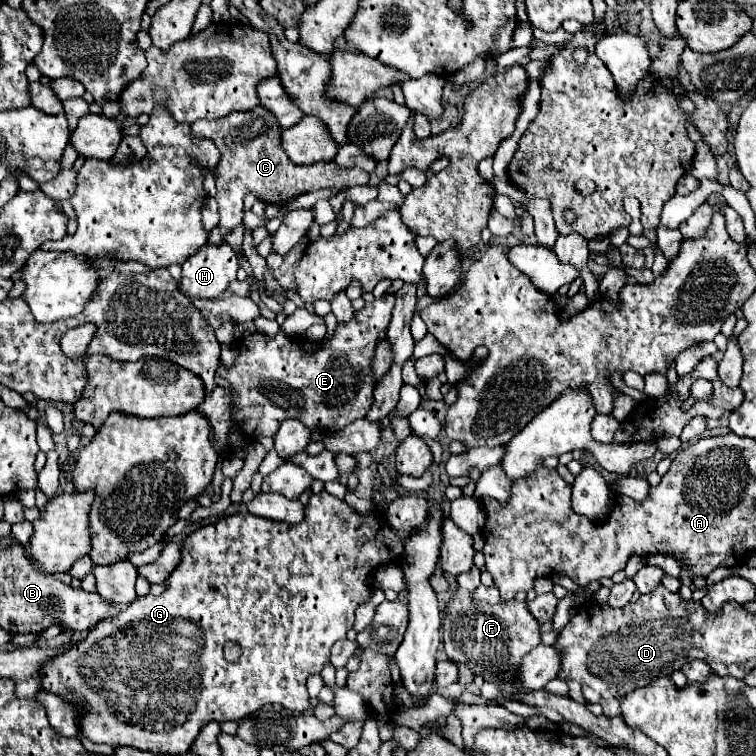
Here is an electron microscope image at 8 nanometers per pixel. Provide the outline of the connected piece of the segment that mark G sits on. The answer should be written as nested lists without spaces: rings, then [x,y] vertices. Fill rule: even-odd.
[[[322,491],[318,495],[310,497],[310,503],[306,505],[306,517],[302,523],[288,527],[286,523],[272,523],[270,519],[262,519],[256,515],[230,515],[224,517],[212,525],[200,527],[194,533],[190,533],[182,543],[182,561],[172,571],[170,579],[162,585],[152,585],[150,593],[146,597],[138,597],[134,603],[130,603],[122,613],[102,619],[102,623],[94,625],[88,631],[88,637],[76,643],[70,643],[62,655],[56,655],[54,659],[46,659],[42,665],[42,691],[54,693],[62,697],[66,703],[76,707],[78,711],[78,727],[80,735],[88,737],[92,743],[100,745],[112,745],[112,747],[138,747],[150,753],[168,753],[168,755],[180,755],[190,749],[192,741],[198,737],[200,729],[210,721],[238,721],[256,709],[260,709],[266,703],[280,703],[282,707],[290,711],[306,711],[310,707],[308,691],[306,691],[306,679],[314,673],[320,673],[322,667],[330,661],[330,649],[338,639],[346,637],[346,631],[354,625],[354,609],[364,603],[372,591],[370,577],[376,567],[382,563],[396,561],[400,563],[404,559],[402,545],[404,539],[410,533],[392,529],[386,519],[380,513],[374,513],[372,517],[362,515],[354,509],[350,509],[344,501],[338,497]],[[232,641],[238,643],[242,649],[242,655],[236,663],[230,663],[224,659],[224,645]]]

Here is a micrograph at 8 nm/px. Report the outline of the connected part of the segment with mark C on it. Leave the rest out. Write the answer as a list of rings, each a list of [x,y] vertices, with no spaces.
[[[254,107],[250,111],[234,111],[218,121],[198,121],[192,125],[194,135],[210,137],[218,151],[220,163],[216,167],[216,203],[220,211],[220,223],[210,233],[212,245],[222,245],[224,235],[238,225],[242,225],[242,199],[248,193],[254,193],[258,199],[270,205],[286,205],[296,195],[318,191],[318,189],[334,189],[344,191],[354,185],[368,185],[370,173],[362,171],[360,167],[342,169],[334,161],[318,163],[318,165],[296,165],[288,159],[286,151],[280,145],[280,127],[274,115],[264,107]]]

